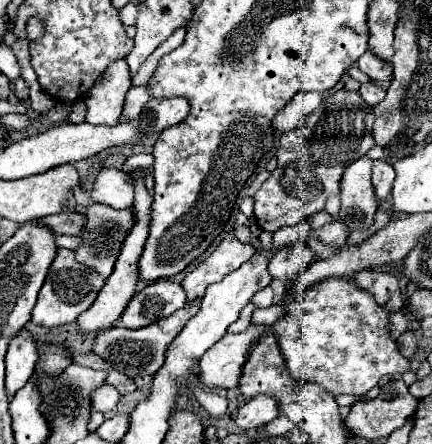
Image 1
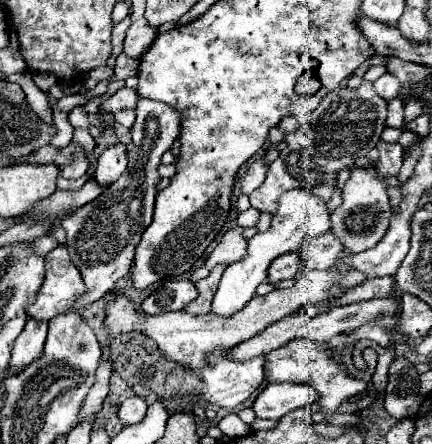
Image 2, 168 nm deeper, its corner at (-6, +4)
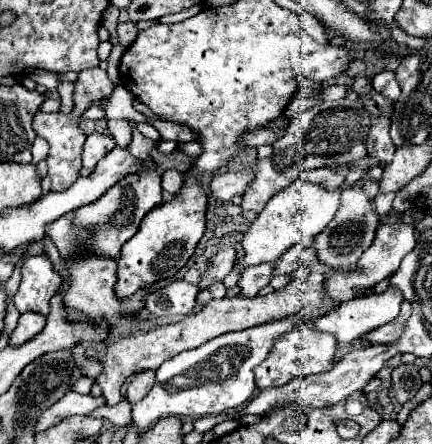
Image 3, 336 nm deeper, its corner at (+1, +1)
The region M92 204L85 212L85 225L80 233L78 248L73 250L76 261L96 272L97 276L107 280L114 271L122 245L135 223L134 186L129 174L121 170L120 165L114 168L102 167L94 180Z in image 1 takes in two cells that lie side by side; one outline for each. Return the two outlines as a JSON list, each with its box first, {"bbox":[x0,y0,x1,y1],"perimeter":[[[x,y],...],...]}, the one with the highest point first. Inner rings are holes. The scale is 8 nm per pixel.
[{"bbox":[91,165,134,209],"perimeter":[[[120,165],[114,168],[102,167],[94,180],[91,196],[93,202],[106,204],[115,209],[131,208],[134,204],[134,186],[133,180],[129,174],[121,170]]]},{"bbox":[73,202,135,280],"perimeter":[[[92,202],[85,212],[85,225],[80,233],[78,248],[73,250],[76,261],[96,272],[97,276],[107,280],[114,271],[115,262],[118,259],[122,245],[135,223],[134,207],[115,209],[106,204]]]}]

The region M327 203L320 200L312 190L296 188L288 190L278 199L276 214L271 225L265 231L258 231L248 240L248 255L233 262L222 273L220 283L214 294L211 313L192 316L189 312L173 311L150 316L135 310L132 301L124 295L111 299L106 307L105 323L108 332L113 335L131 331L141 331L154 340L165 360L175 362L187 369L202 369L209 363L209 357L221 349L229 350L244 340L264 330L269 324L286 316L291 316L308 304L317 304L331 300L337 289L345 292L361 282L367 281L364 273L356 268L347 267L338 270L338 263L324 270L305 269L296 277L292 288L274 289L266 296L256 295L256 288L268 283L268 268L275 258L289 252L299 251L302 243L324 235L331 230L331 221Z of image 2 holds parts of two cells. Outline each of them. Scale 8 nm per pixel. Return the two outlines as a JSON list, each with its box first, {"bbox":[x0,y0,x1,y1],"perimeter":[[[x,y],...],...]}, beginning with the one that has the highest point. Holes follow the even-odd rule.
[{"bbox":[211,188,331,318],"perimeter":[[[296,188],[288,190],[278,199],[276,214],[272,217],[271,225],[265,231],[258,231],[248,240],[248,255],[240,261],[233,262],[222,273],[220,283],[214,294],[211,313],[222,318],[235,316],[236,312],[255,298],[256,288],[268,283],[268,268],[275,258],[289,252],[299,251],[302,243],[324,235],[331,230],[331,221],[327,203],[320,200],[312,190]]]},{"bbox":[105,263,367,369],"perimeter":[[[334,263],[330,268],[324,270],[305,269],[296,277],[296,283],[292,288],[274,289],[266,296],[257,295],[250,300],[248,305],[230,318],[222,318],[212,313],[192,316],[185,311],[164,312],[150,316],[141,313],[141,311],[137,312],[132,301],[124,295],[117,295],[111,299],[106,307],[105,323],[108,332],[113,335],[141,331],[156,342],[159,352],[162,352],[165,360],[175,362],[180,367],[187,367],[187,369],[202,369],[209,363],[209,357],[216,351],[229,350],[240,342],[249,340],[255,334],[262,332],[269,324],[295,314],[296,311],[308,304],[331,300],[331,296],[337,289],[345,292],[364,281],[367,281],[364,273],[359,273],[356,268],[352,267],[338,270],[338,263]]]}]

